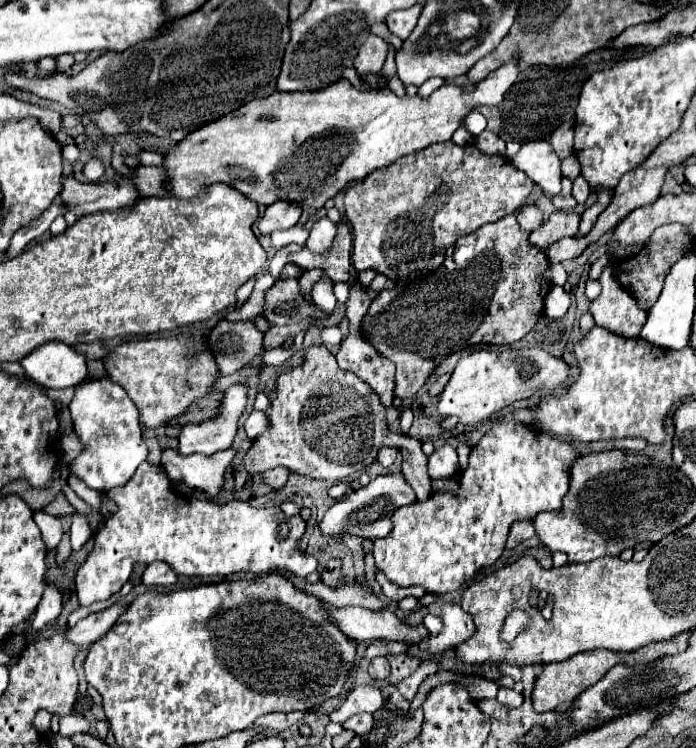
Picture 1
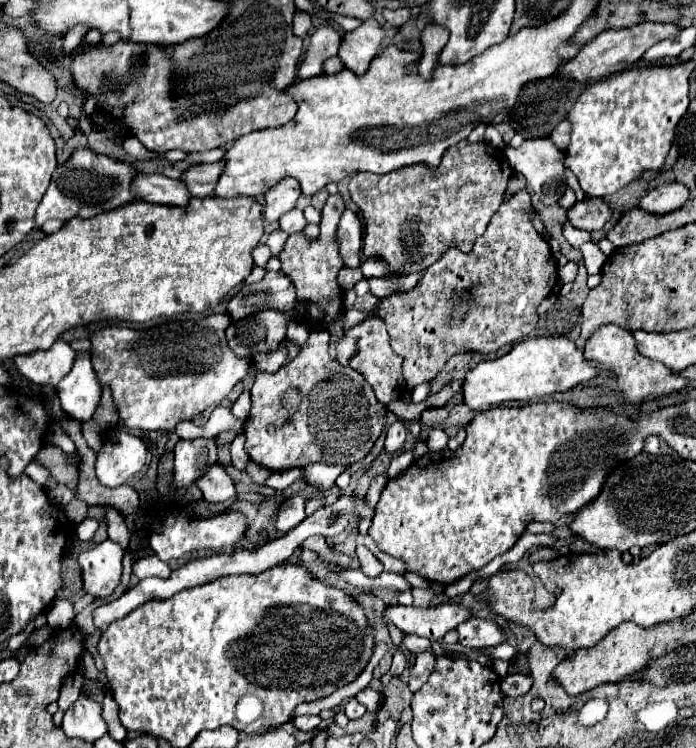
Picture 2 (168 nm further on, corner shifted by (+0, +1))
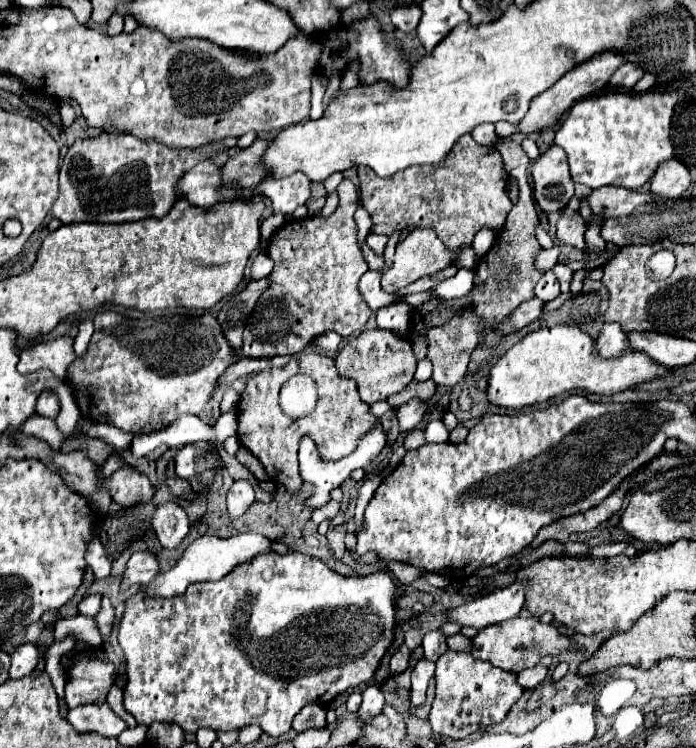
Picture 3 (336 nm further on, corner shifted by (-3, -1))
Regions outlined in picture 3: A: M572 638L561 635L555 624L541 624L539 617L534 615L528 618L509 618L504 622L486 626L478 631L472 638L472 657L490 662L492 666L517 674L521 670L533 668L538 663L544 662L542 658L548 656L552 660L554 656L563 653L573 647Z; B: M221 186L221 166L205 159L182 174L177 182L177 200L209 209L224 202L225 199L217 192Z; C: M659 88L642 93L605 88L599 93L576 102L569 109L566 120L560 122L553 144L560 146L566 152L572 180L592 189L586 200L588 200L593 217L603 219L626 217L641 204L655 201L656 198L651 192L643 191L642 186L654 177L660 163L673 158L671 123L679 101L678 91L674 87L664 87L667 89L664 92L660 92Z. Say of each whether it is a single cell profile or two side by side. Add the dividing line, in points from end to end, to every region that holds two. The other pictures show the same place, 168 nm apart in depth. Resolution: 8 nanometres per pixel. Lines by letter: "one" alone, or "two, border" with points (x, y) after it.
A: one
B: one
C: two, border (592, 189), (603, 185), (618, 185), (628, 189), (641, 190)

